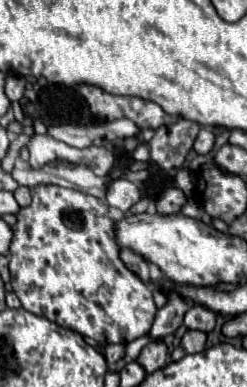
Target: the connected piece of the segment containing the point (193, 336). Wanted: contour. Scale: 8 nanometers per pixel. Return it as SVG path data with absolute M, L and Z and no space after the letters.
M186 330L180 346L172 352L172 360L180 360L186 354L194 354L194 352L202 352L206 348L206 332L198 332L198 330Z

